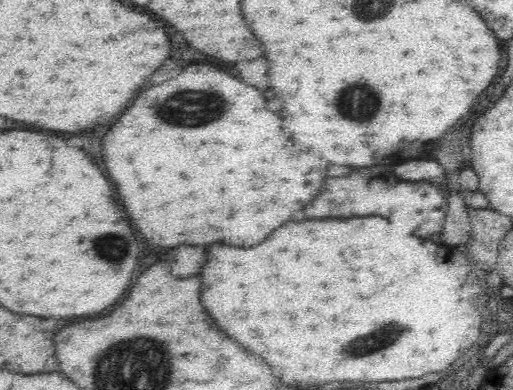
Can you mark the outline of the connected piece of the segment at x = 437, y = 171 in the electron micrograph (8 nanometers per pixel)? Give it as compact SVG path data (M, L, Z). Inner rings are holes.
M431 157L408 160L400 166L392 166L392 170L400 180L410 180L412 183L422 180L434 184L437 182L440 186L446 186L444 168Z

